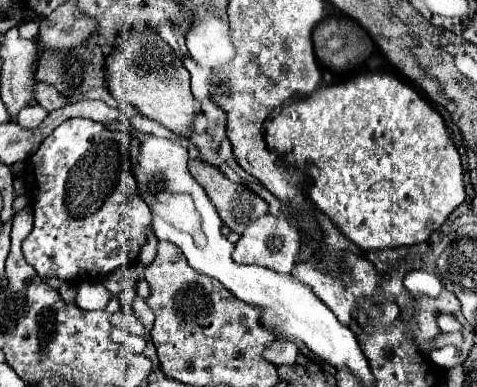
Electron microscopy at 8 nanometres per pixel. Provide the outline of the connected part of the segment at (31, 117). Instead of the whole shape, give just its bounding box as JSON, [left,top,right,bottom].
[17,103,47,129]

